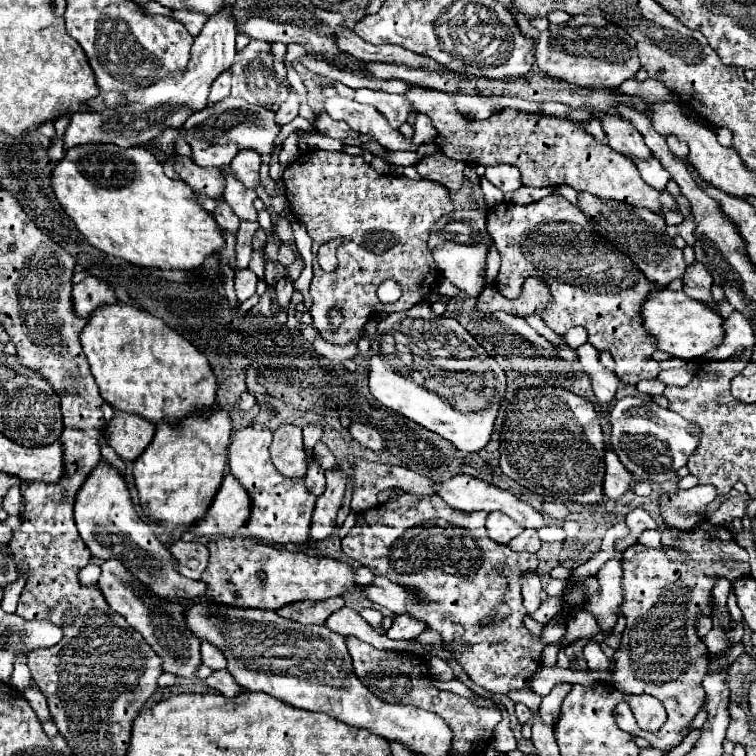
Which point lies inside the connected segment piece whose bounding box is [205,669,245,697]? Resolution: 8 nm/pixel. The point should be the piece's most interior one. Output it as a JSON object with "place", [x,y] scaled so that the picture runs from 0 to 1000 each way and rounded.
{"place":[292,899]}

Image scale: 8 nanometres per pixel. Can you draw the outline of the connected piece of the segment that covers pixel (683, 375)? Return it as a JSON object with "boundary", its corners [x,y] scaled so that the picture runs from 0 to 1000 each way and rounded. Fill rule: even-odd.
{"boundary":[[[890,488],[890,491],[874,491],[872,504],[877,504],[880,509],[896,509],[896,512],[903,512],[903,509],[911,509],[914,501],[917,501],[917,493],[909,491],[909,488]]]}

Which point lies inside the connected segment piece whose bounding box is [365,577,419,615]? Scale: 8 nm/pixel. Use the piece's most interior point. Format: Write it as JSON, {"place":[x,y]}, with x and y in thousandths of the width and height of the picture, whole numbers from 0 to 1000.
{"place":[507,783]}

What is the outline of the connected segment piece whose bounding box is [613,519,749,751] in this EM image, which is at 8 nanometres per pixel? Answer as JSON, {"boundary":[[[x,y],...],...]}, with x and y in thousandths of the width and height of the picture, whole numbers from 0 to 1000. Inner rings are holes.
{"boundary":[[[938,687],[922,692],[922,697],[917,697],[917,700],[903,700],[903,702],[890,700],[890,697],[880,697],[874,702],[874,721],[911,729],[914,739],[906,745],[893,745],[877,734],[877,724],[858,726],[858,724],[845,721],[845,718],[835,721],[824,731],[824,787],[827,790],[824,790],[821,811],[829,819],[829,829],[824,835],[824,843],[821,843],[821,856],[811,866],[811,874],[813,874],[811,909],[819,911],[821,917],[843,917],[843,919],[856,917],[856,919],[869,922],[882,938],[882,956],[869,970],[858,970],[858,967],[845,964],[832,933],[816,933],[811,946],[813,946],[815,956],[820,964],[837,972],[853,975],[861,983],[861,988],[869,988],[874,993],[888,993],[911,972],[911,967],[914,967],[911,959],[914,959],[917,948],[922,946],[922,940],[933,925],[927,903],[930,903],[930,896],[935,893],[938,861],[930,853],[930,848],[925,845],[919,824],[925,816],[940,813],[940,782],[943,782],[948,766],[959,763],[962,769],[970,771],[972,766],[991,758],[991,742],[988,742],[991,731],[972,718],[972,713],[962,697],[946,694]],[[951,734],[970,737],[972,742],[978,742],[978,747],[975,750],[954,750],[946,745],[946,737],[951,737]]]}

